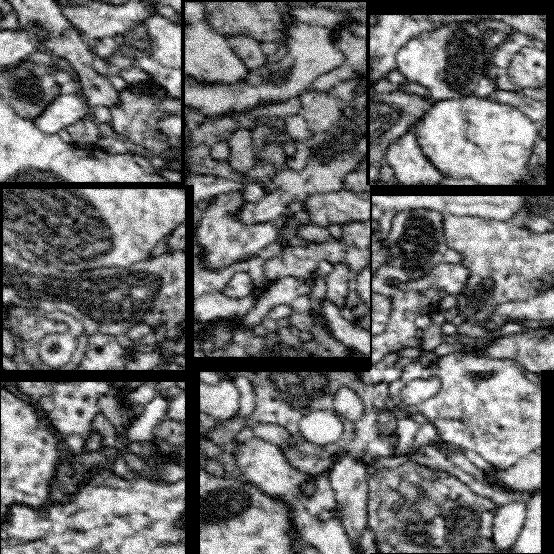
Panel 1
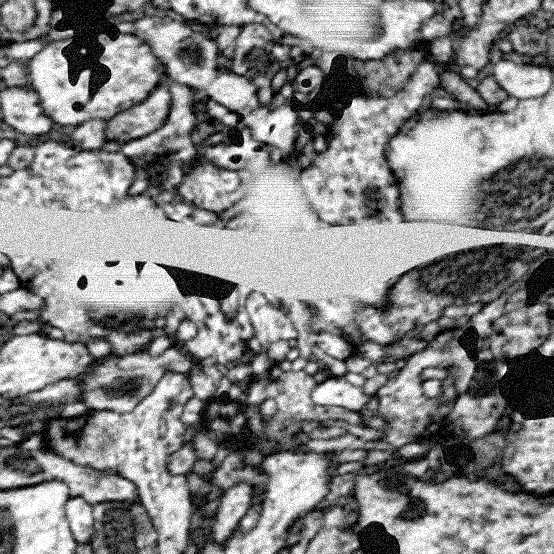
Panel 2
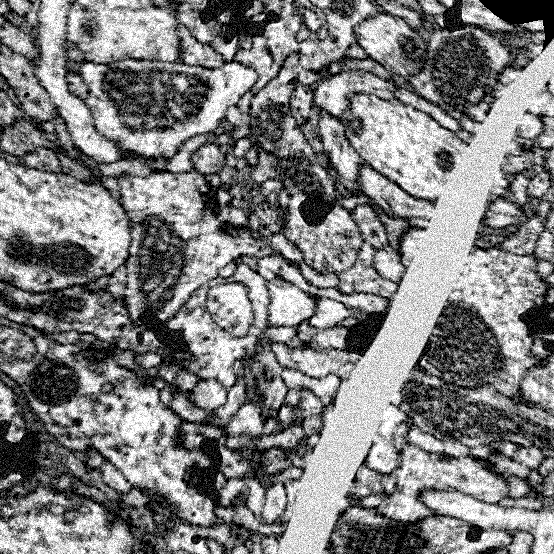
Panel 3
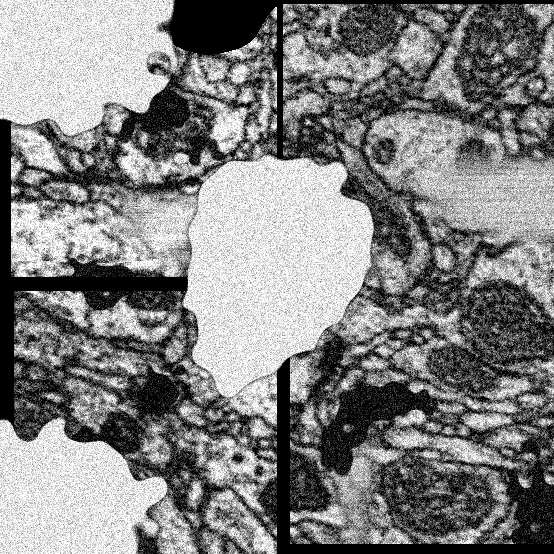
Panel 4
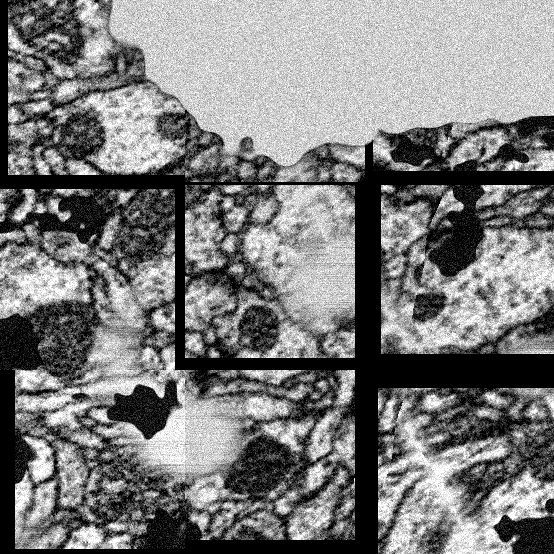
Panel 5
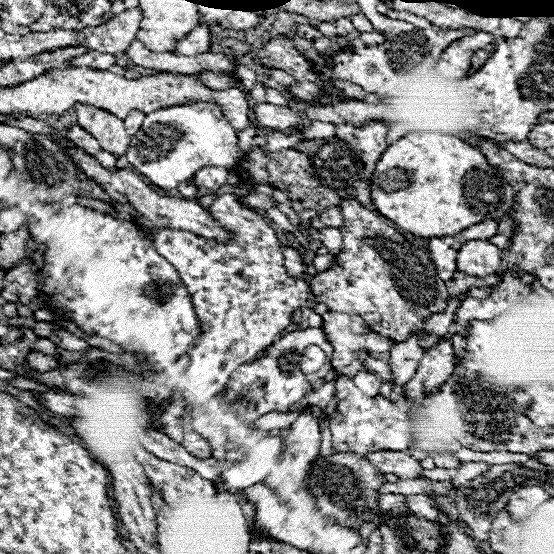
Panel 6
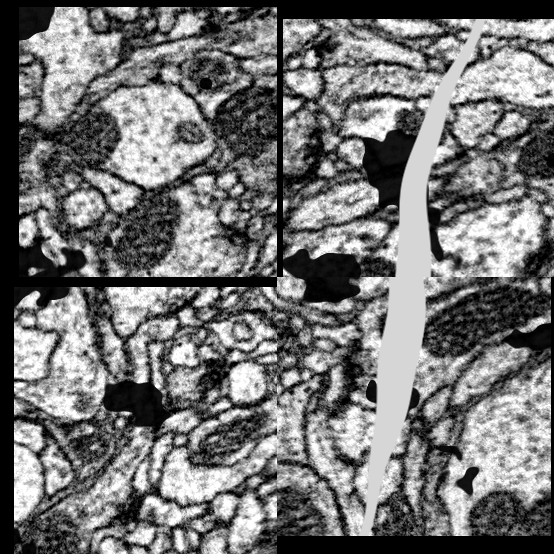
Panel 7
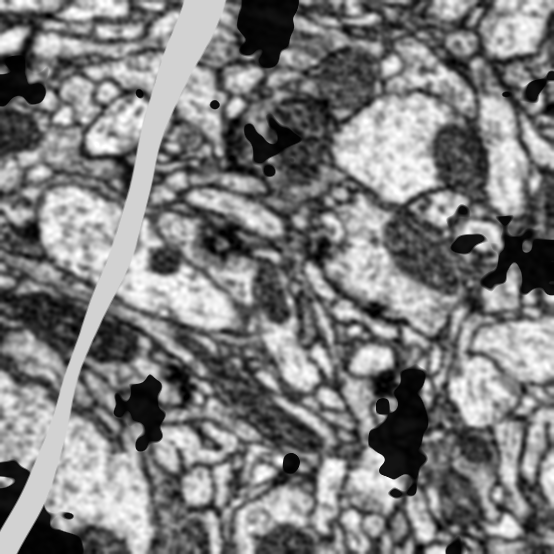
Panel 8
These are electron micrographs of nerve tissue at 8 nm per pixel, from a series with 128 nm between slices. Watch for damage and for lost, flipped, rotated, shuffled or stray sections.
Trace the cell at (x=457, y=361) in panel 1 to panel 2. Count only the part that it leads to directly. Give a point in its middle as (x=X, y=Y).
(x=130, y=442)

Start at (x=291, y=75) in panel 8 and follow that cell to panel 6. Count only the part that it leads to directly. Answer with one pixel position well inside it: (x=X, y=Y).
(x=355, y=113)

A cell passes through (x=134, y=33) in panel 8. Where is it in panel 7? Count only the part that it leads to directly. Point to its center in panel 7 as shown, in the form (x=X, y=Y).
(x=448, y=48)

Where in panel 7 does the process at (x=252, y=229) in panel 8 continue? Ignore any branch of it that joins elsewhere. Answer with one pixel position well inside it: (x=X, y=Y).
(x=345, y=202)

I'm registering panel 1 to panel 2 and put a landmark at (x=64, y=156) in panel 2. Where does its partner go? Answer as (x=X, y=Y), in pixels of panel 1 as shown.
(x=507, y=218)

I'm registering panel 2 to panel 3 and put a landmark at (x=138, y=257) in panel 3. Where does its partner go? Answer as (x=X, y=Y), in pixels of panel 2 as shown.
(x=397, y=198)

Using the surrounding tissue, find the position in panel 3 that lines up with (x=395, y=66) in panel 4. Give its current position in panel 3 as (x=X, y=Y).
(x=365, y=44)

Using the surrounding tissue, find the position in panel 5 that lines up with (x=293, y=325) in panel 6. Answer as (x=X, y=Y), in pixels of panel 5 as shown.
(x=255, y=290)

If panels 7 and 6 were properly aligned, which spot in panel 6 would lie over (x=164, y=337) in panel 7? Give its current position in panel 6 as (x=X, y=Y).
(x=393, y=368)

